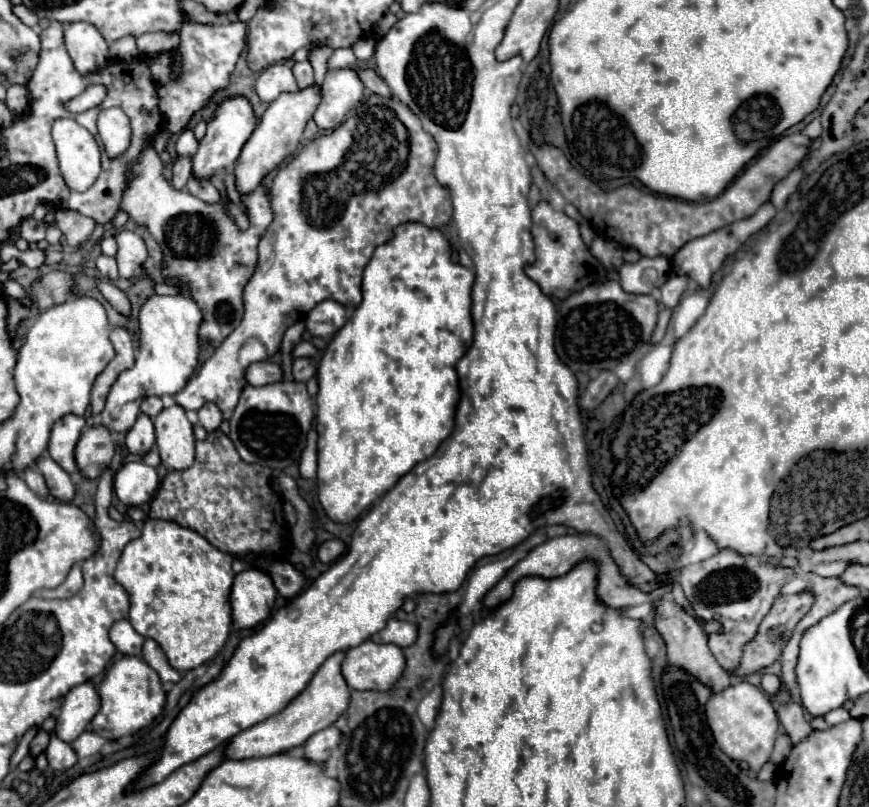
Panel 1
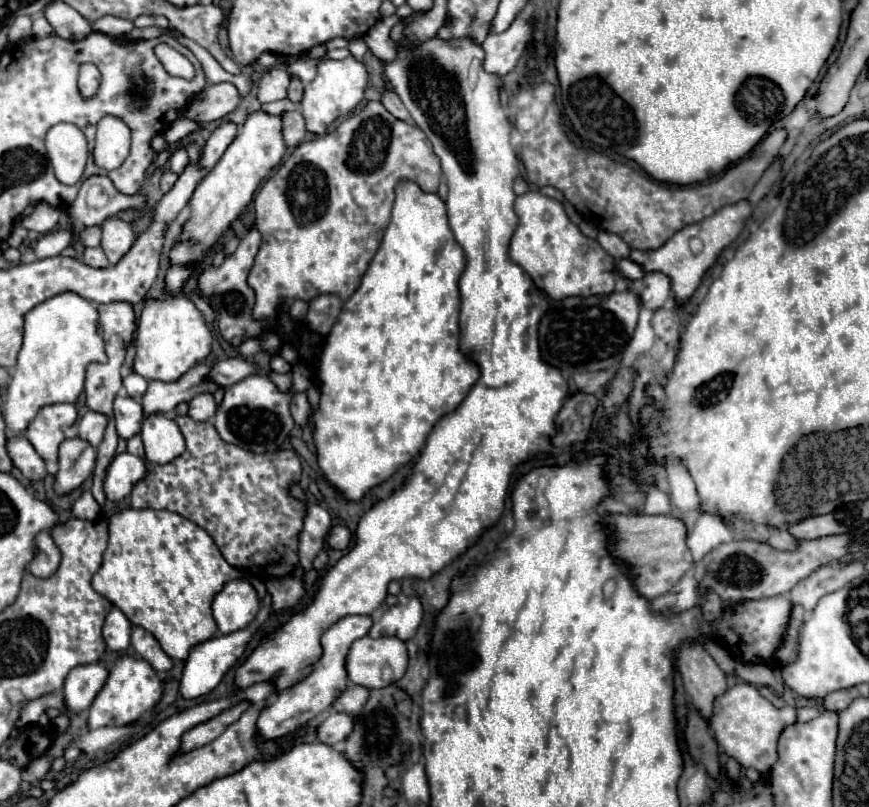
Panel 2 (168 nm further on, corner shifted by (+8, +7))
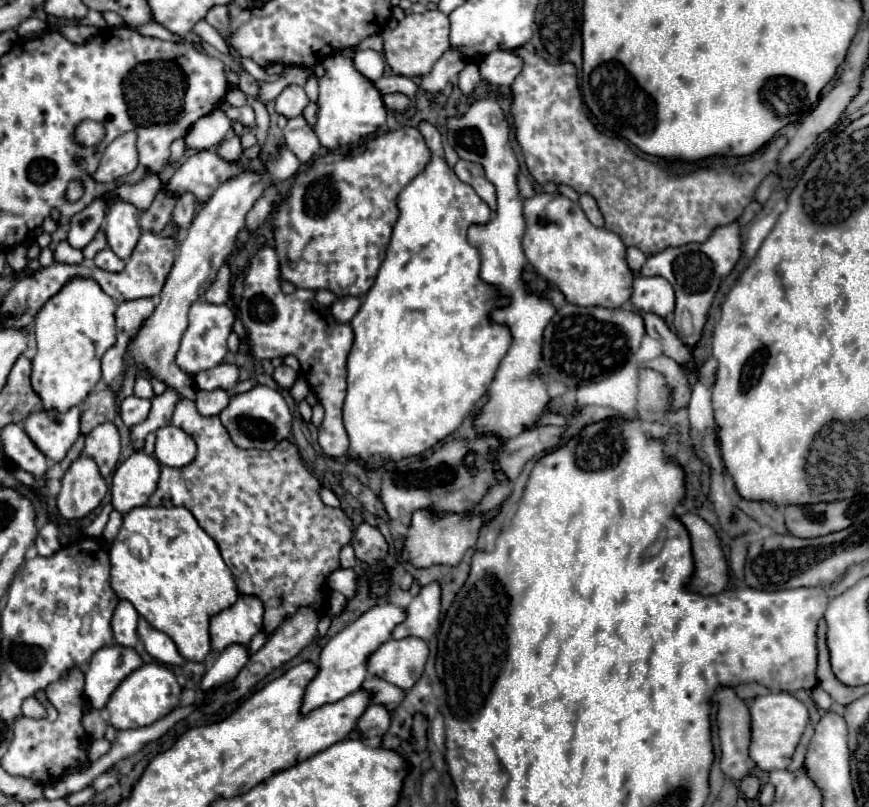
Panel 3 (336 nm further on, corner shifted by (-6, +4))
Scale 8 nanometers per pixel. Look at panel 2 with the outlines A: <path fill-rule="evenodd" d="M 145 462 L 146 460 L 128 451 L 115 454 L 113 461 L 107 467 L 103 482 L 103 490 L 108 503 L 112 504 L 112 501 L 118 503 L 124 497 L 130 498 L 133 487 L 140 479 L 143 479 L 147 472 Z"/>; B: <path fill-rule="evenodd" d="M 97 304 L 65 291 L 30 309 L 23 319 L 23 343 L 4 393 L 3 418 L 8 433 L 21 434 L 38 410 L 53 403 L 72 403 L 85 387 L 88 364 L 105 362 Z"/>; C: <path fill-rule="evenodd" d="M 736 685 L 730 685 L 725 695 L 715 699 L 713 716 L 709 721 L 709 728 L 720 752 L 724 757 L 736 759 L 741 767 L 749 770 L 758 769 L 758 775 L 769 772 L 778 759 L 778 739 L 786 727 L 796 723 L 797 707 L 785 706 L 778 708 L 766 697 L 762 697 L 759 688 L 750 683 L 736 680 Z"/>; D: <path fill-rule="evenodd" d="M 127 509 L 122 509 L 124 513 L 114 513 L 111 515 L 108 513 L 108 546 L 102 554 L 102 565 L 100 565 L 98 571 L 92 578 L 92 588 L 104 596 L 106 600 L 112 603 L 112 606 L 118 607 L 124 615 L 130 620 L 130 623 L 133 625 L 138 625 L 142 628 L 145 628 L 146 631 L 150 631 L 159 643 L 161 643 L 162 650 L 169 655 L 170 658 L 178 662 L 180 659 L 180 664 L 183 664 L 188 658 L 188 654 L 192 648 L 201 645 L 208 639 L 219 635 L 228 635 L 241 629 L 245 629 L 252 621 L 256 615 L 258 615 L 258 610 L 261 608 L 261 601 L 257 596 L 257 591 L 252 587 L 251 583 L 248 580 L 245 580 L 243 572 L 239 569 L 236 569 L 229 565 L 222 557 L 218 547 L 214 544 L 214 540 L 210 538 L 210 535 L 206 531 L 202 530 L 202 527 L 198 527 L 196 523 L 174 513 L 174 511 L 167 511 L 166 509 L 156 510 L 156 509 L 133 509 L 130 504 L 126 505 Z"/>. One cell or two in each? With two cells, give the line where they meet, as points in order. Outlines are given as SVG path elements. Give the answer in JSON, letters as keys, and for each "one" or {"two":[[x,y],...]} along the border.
{"A":"one","B":"one","C":"one","D":{"two":[[242,576],[231,578],[212,599],[210,608],[217,633]]}}

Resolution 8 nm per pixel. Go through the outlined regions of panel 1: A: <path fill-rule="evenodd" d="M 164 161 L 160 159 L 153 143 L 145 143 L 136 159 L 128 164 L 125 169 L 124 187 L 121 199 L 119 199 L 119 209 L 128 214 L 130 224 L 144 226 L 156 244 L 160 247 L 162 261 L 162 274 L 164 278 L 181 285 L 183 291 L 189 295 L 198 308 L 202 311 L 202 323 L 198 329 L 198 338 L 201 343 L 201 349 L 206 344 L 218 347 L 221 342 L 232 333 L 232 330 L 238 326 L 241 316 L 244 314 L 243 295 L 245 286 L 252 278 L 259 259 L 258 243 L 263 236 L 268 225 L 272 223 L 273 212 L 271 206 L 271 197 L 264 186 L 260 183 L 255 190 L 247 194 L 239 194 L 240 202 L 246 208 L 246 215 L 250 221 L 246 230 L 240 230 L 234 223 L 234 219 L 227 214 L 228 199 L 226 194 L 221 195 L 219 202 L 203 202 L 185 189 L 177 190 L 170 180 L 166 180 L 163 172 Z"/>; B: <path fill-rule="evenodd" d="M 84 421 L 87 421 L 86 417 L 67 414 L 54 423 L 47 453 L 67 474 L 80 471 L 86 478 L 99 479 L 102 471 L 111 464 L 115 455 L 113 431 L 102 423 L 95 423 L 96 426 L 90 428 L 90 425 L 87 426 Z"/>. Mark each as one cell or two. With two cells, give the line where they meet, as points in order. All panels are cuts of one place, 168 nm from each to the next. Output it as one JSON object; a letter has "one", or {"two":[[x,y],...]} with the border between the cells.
{"A":"one","B":{"two":[[86,425],[79,435],[74,451],[75,462],[79,470]]}}

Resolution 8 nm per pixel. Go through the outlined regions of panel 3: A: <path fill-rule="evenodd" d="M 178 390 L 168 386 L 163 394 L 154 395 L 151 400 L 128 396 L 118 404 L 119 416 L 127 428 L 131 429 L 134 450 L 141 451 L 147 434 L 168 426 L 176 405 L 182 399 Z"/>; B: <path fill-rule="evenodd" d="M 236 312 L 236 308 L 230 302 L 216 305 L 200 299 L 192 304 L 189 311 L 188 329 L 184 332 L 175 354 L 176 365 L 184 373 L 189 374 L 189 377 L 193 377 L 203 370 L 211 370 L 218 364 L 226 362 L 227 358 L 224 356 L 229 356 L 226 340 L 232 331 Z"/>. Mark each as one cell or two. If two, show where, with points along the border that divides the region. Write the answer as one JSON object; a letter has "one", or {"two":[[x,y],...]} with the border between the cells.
{"A":{"two":[[150,400],[149,412],[142,421],[131,429]]},"B":"one"}

